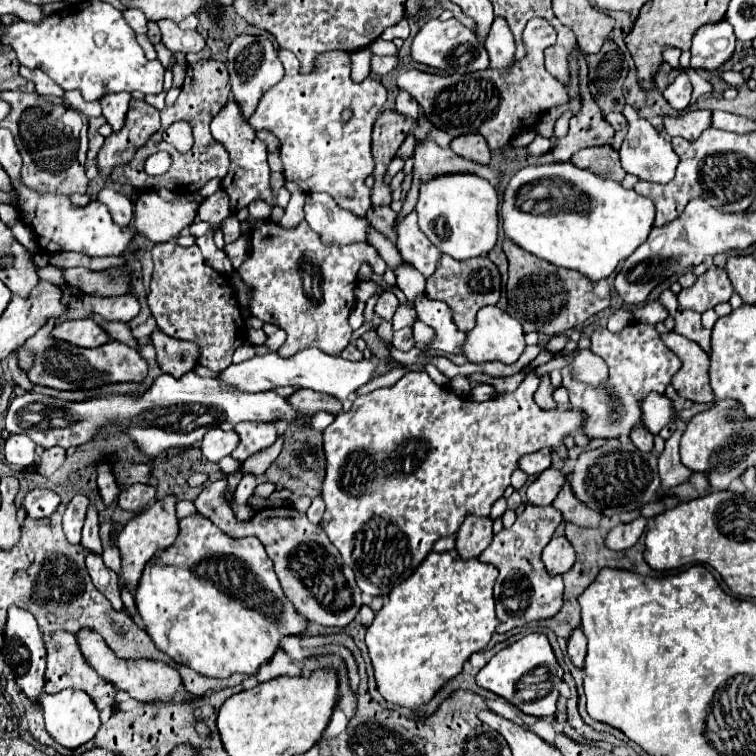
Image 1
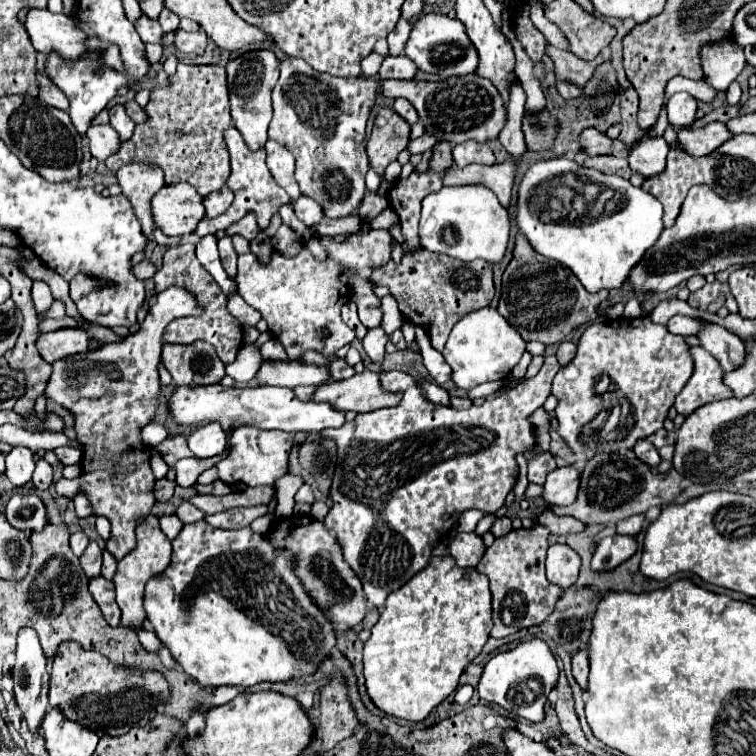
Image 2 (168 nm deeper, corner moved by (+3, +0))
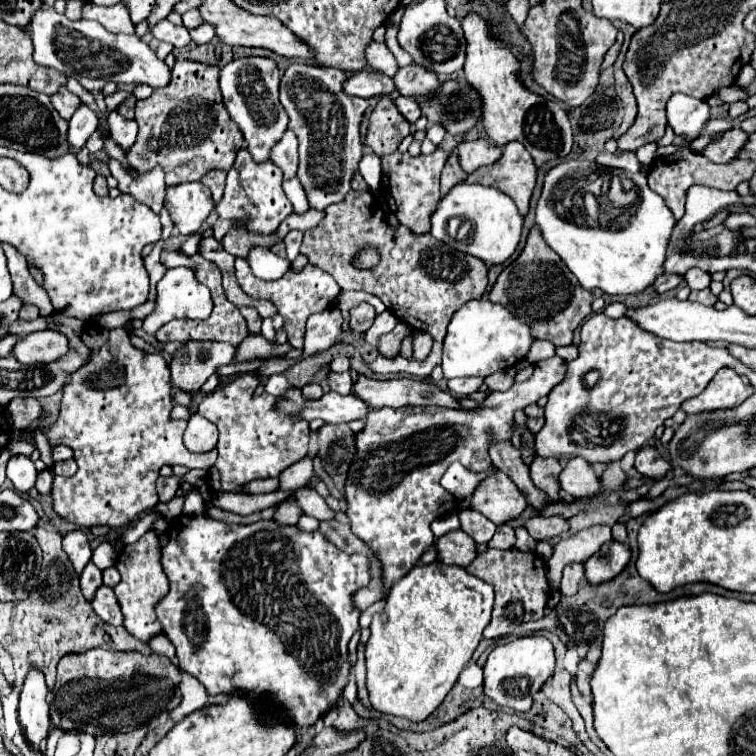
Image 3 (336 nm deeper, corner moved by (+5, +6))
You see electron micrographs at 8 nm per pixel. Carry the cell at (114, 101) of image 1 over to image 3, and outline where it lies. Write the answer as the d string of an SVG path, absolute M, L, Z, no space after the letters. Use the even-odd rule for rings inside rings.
M117 111L109 113L109 135L111 139L123 149L129 151L135 143L135 135L137 135L137 125L135 121L129 121L125 117L119 117Z

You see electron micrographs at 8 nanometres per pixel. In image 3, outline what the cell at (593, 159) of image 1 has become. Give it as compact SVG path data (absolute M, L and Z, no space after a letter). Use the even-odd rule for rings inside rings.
M621 151L621 153L601 153L597 157L597 163L603 165L603 167L611 167L611 169L623 169L623 171L629 171L629 173L639 173L641 169L641 163L639 159L635 157L635 153L631 151Z

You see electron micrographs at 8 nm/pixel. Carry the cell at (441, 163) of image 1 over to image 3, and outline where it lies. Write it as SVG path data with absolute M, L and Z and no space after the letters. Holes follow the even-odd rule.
M517 141L507 143L503 157L495 165L477 169L467 177L467 183L481 183L495 187L513 197L519 213L529 213L529 201L537 183L537 167L529 151Z

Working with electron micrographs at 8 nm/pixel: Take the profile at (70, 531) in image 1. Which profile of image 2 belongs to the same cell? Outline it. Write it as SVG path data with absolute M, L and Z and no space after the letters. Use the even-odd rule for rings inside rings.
M73 533L71 539L69 539L69 543L71 543L73 553L75 553L75 555L81 555L81 551L85 551L85 547L87 547L87 543L89 543L89 537L87 537L85 533Z

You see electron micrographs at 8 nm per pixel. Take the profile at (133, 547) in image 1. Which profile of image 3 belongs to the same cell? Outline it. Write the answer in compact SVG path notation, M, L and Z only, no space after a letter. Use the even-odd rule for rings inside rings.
M153 531L145 533L137 543L121 549L119 561L115 565L117 571L121 573L121 581L115 587L115 595L117 595L121 611L125 615L125 629L143 643L149 643L149 639L163 633L163 627L155 615L155 607L169 591L169 581L167 581L167 575L163 573L163 567L159 561L161 549L159 549L157 541L159 541L157 533L153 533Z

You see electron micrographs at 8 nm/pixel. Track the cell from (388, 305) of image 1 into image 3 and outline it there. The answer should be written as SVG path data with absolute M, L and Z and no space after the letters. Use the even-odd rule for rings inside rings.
M361 303L361 305L353 307L349 313L351 313L349 329L351 331L359 331L359 333L365 333L373 325L373 319L377 315L375 309L369 303Z

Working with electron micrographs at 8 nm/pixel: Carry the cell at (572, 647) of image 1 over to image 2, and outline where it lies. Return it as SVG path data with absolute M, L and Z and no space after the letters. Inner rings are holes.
M581 649L571 659L573 665L573 677L575 681L585 689L587 687L587 673L589 673L589 661L587 661L587 649Z

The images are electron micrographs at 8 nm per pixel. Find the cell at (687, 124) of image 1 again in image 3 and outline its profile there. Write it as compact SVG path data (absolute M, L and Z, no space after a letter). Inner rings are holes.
M729 129L729 131L725 131L723 139L711 143L703 151L703 155L713 163L731 163L733 159L737 159L737 155L743 149L743 145L747 143L747 139L749 139L749 135L745 131Z

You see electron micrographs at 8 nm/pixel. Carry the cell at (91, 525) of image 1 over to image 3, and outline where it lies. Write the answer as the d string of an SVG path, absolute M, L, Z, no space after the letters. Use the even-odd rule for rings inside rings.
M87 565L81 573L81 591L87 597L87 601L93 601L97 589L103 585L103 575L95 565Z

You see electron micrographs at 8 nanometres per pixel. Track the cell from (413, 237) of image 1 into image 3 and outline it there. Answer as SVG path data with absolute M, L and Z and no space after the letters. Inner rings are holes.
M437 147L431 155L417 155L411 157L409 153L395 151L391 155L381 157L383 165L383 179L381 187L389 193L389 207L395 211L401 225L409 227L413 233L429 233L431 229L431 215L439 203L439 175L447 161L449 153Z

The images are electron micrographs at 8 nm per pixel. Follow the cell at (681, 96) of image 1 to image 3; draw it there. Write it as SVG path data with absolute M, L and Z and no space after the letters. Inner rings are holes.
M675 93L667 103L667 119L669 127L675 131L675 135L683 137L683 145L669 145L659 147L657 157L665 157L671 153L677 153L679 149L685 149L695 137L701 135L709 121L709 105L703 99L695 99L683 93Z

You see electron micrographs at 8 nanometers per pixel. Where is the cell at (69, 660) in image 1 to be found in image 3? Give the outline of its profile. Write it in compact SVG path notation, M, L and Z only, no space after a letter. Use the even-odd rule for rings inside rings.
M91 649L87 653L63 657L57 665L57 683L53 689L51 701L51 723L65 731L83 731L89 735L105 735L117 731L131 731L145 727L151 719L159 717L163 711L171 711L181 703L179 683L181 671L169 661L165 655L141 655L141 653L123 653L123 651L107 651L107 649Z

